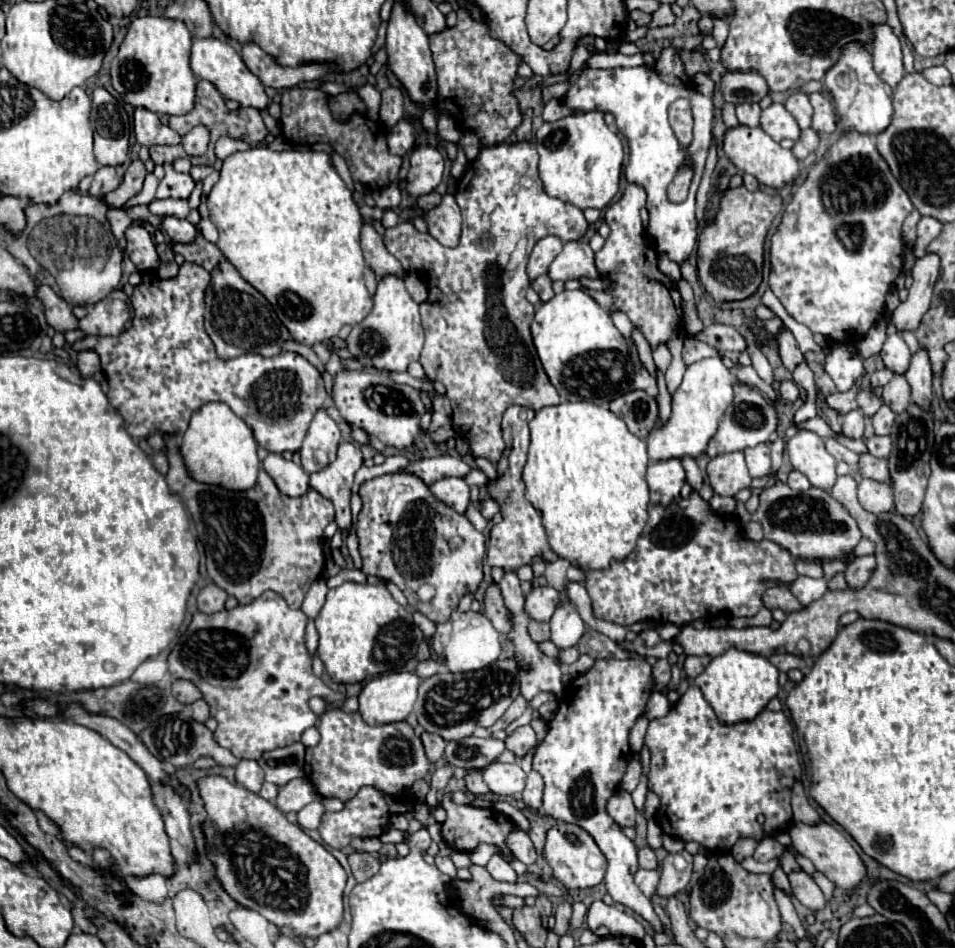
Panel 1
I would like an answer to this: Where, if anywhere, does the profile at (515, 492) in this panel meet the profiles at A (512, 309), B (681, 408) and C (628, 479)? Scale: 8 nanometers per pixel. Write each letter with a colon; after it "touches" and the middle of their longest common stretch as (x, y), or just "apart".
A: touches (516, 405)
B: apart
C: touches (524, 490)

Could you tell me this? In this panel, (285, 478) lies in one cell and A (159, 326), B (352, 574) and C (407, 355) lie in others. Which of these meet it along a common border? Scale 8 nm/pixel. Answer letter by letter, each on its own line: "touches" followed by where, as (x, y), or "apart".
A: touches (274, 452)
B: apart
C: apart

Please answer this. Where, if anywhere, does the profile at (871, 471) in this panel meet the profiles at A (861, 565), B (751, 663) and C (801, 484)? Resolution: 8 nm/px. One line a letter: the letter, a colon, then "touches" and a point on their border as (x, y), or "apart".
A: apart
B: apart
C: apart

